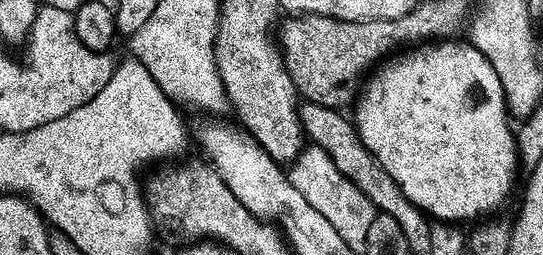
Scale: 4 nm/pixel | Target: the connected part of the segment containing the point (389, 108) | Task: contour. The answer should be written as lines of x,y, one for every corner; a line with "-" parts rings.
440,39
435,43
421,43
415,47
405,48
400,55
404,57
397,56
395,59
385,60
367,78
366,84
359,90
358,96
355,98
356,117
354,116
354,124
357,135
372,153
374,160
385,169
386,174
390,175
391,179
394,179
394,183
401,188
402,195
410,203
423,210
429,218
437,221
463,223
462,221
472,220
475,222
477,219
484,219
495,214
492,212
507,199
508,192
512,189
512,180
516,177
516,169
518,170
518,158
516,156
514,129
513,126
508,126
510,114
508,106
504,104
504,92
502,91
502,83
498,80
498,74
495,73
494,67
490,67
490,59
486,59
486,55
482,55
482,51
478,51
467,40
456,40
460,39

